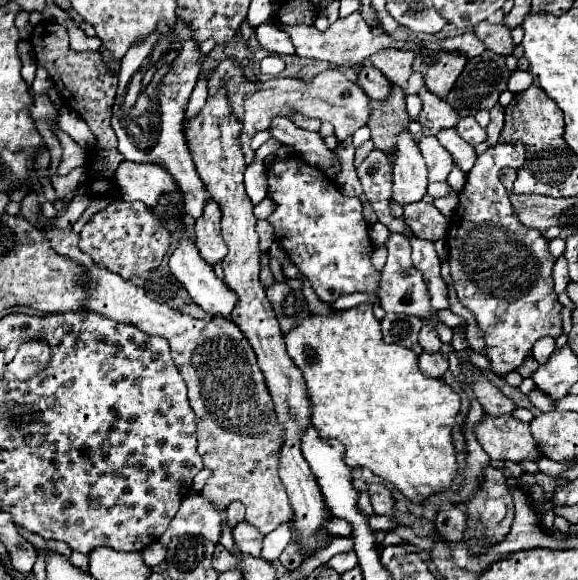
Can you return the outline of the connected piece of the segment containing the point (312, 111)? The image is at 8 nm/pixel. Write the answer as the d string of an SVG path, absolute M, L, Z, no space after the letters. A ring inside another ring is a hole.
M226 60L210 76L208 96L218 94L220 88L226 90L226 94L228 94L232 116L238 122L242 122L242 132L238 136L238 142L242 146L242 152L244 152L248 164L254 156L254 150L250 148L252 136L258 130L266 130L272 124L272 120L278 116L292 120L292 116L300 114L306 118L318 118L318 120L330 122L334 126L338 142L344 142L346 138L350 138L360 126L364 126L368 122L368 116L370 116L370 106L368 106L370 98L364 94L364 90L358 84L350 82L340 70L320 72L312 82L302 82L302 80L284 78L284 76L266 80L266 82L248 82L242 74L242 68L236 66L236 62ZM230 70L236 70L236 74Z

